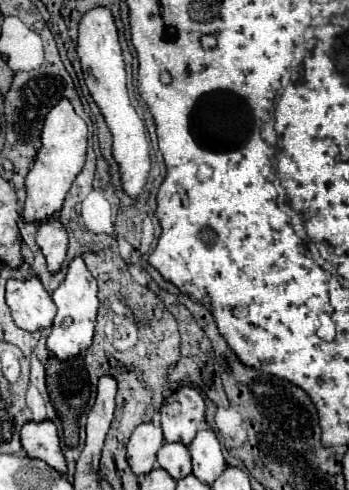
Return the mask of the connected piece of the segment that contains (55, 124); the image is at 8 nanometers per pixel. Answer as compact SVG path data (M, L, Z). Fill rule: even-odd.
M61 100L53 112L45 118L43 124L43 134L41 134L43 146L35 158L35 164L31 172L25 178L27 186L27 198L25 198L25 208L23 208L23 220L25 222L35 222L41 224L49 220L53 214L57 214L65 202L65 196L85 166L85 156L87 156L87 124L81 120L69 100Z

